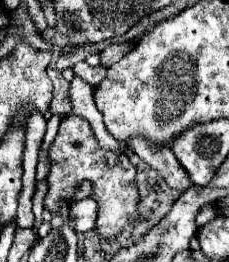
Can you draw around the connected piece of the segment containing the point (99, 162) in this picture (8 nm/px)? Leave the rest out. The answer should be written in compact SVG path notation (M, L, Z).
M67 114L59 126L59 134L53 140L49 156L53 160L53 166L49 172L49 190L45 196L45 208L55 212L57 202L61 198L69 202L75 190L81 186L81 182L89 180L93 184L91 198L97 200L99 204L99 218L97 218L95 230L103 238L115 238L125 224L129 224L131 220L139 216L137 214L139 190L135 186L135 166L129 162L129 158L103 150L97 138L93 138L93 132L87 120Z

